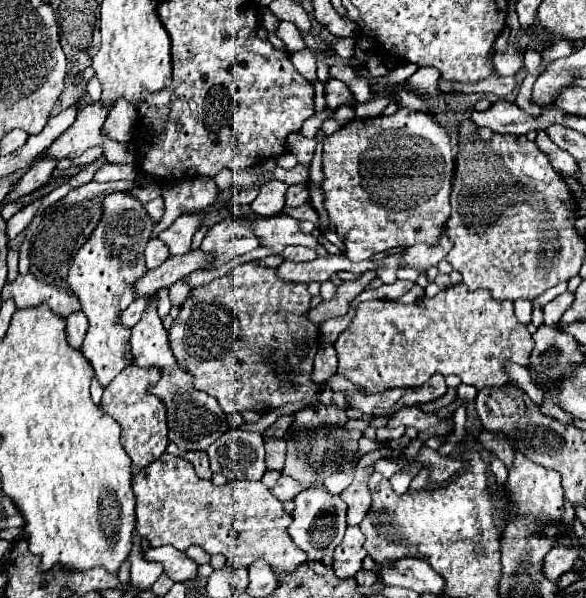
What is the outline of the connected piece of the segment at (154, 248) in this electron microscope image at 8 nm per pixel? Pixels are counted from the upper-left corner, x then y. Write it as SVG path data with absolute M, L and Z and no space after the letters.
M159 238L147 242L147 246L145 246L145 266L147 268L159 266L161 262L167 260L167 256L169 256L169 250L167 250L167 246Z

